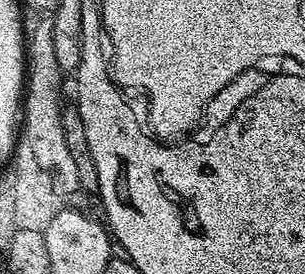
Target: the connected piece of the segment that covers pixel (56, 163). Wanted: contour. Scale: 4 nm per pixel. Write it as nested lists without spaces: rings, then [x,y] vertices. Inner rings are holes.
[[[39,16],[34,26],[29,26],[26,43],[26,83],[22,98],[22,119],[18,135],[18,159],[16,188],[16,211],[22,228],[43,232],[56,219],[56,215],[67,208],[70,196],[79,192],[76,175],[76,159],[68,151],[64,140],[62,122],[62,77],[64,71],[57,62],[52,40],[53,16]]]

